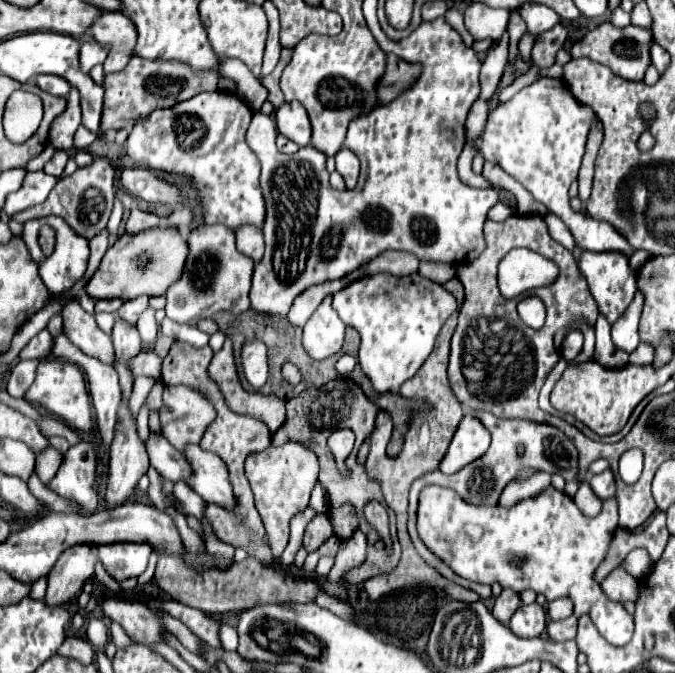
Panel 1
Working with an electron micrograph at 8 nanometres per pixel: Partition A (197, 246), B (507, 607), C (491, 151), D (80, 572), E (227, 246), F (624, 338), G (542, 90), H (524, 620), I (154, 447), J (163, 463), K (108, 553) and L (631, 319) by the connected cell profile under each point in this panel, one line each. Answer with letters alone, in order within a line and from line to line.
A E
B
C G
D
F L
H
I J
K

